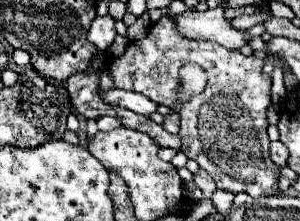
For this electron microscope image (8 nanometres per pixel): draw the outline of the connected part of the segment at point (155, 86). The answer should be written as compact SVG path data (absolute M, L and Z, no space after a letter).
M163 16L155 22L143 40L135 40L127 44L123 56L113 58L107 62L107 70L113 78L115 88L133 90L145 94L157 105L175 106L175 88L179 88L179 68L183 64L199 64L207 72L207 88L187 100L187 104L179 104L179 118L181 118L181 152L185 152L191 160L195 160L217 184L217 190L227 190L233 194L247 192L249 196L269 196L279 192L279 176L281 168L271 160L269 154L269 138L267 138L267 120L265 112L271 106L271 76L263 74L263 60L253 56L241 56L235 50L227 50L215 42L195 42L181 38L171 18Z

